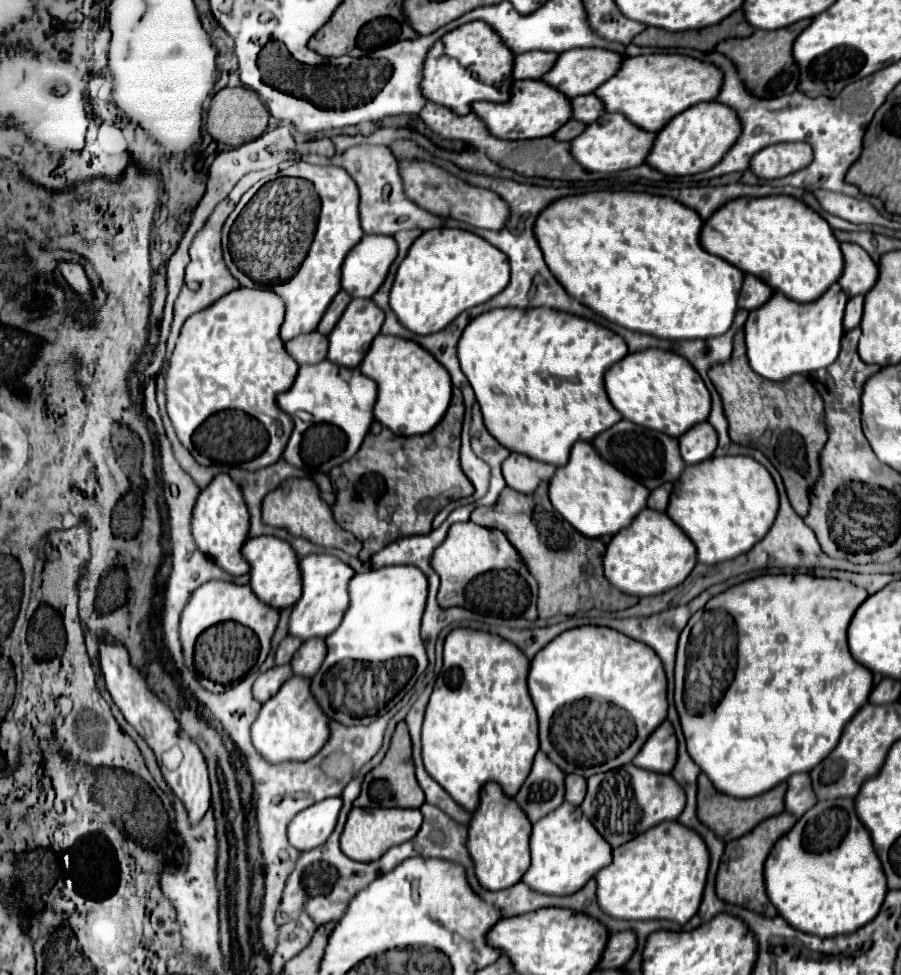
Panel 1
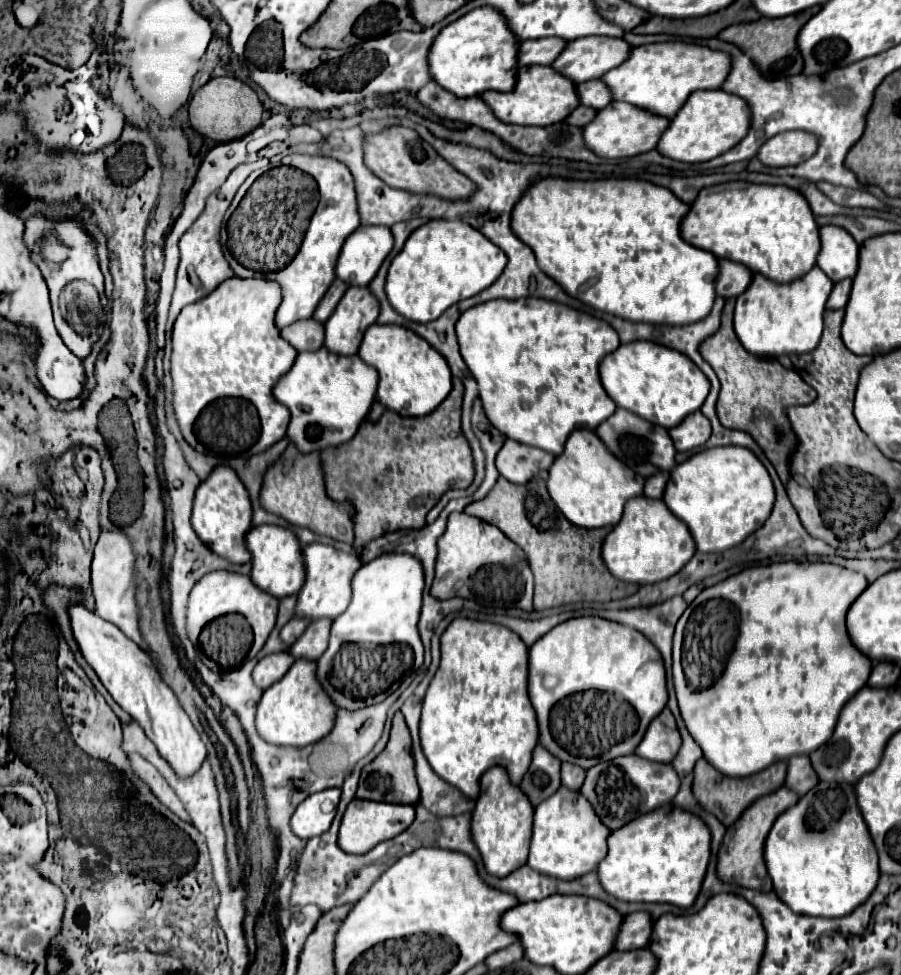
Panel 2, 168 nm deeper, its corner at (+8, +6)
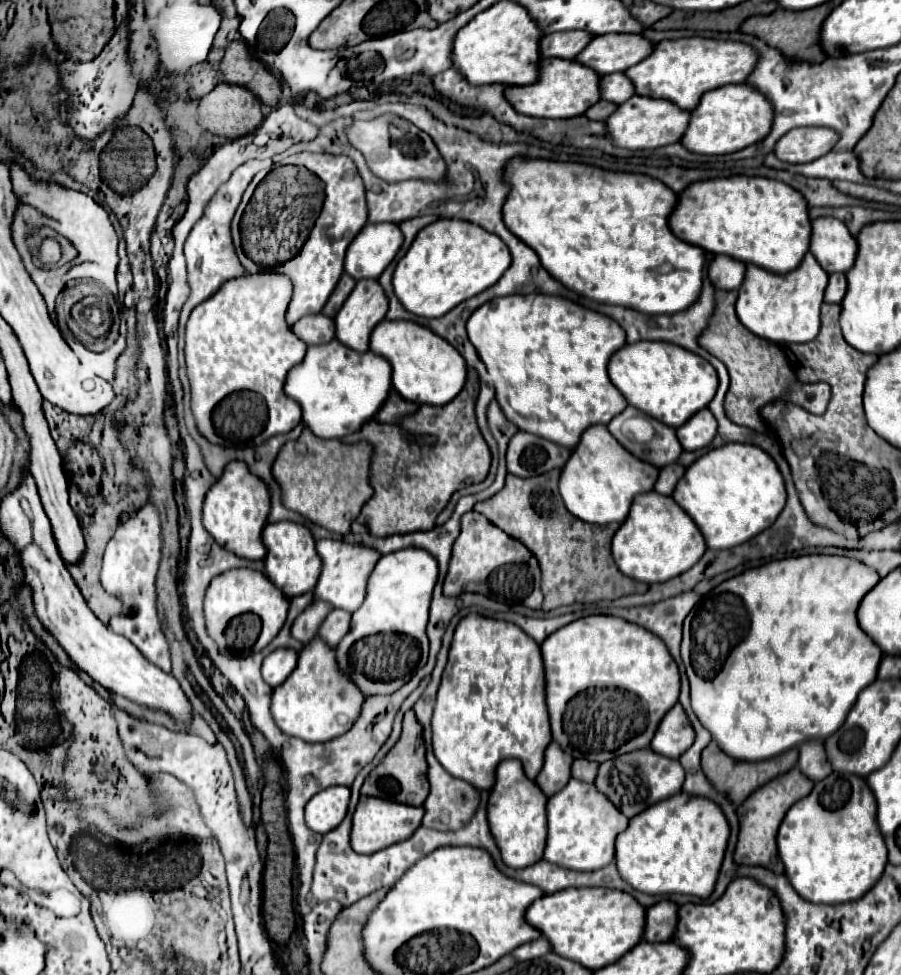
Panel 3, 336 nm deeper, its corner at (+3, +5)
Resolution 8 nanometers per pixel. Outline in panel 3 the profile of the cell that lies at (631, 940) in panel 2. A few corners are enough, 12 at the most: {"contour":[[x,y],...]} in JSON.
{"contour":[[661,901],[647,909],[643,941],[669,941],[677,905]]}

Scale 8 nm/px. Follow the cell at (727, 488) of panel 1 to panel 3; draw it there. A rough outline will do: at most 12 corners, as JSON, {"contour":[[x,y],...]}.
{"contour":[[725,443],[671,497],[709,549],[773,525],[787,493],[761,447]]}

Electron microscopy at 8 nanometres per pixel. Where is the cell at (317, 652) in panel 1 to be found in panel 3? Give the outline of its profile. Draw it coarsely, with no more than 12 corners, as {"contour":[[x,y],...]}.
{"contour":[[333,609],[317,637],[335,647],[349,631],[351,613]]}

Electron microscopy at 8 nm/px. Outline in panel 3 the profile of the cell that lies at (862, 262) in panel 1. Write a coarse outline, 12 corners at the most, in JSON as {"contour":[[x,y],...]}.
{"contour":[[839,219],[813,221],[809,251],[829,275],[847,273],[857,239]]}

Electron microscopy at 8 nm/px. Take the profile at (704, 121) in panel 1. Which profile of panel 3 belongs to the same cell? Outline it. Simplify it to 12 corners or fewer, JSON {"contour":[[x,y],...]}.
{"contour":[[745,83],[707,91],[681,145],[727,155],[769,133],[773,107]]}

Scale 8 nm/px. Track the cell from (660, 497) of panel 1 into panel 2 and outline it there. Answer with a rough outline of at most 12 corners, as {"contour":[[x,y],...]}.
{"contour":[[656,472],[646,480],[644,494],[662,498],[668,472]]}

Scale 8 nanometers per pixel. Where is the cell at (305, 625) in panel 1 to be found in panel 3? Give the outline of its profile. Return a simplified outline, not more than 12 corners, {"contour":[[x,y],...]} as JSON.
{"contour":[[317,541],[315,599],[349,613],[365,599],[375,549]]}

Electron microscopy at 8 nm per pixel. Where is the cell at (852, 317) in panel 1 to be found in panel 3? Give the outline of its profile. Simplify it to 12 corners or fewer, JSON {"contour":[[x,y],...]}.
{"contour":[[829,275],[825,303],[841,303],[847,293],[847,277]]}

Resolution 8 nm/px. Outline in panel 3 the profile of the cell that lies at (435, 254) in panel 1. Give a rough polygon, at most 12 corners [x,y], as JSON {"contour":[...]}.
{"contour":[[461,219],[419,231],[393,287],[433,319],[495,285],[511,253]]}

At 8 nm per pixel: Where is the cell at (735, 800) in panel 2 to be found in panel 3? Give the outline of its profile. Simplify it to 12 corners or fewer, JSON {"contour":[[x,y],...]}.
{"contour":[[715,741],[701,753],[709,783],[739,807],[797,765],[797,749],[743,763]]}

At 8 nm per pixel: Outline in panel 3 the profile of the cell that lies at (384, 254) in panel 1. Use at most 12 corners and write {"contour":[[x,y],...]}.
{"contour":[[367,223],[347,249],[345,271],[377,279],[395,259],[403,233]]}

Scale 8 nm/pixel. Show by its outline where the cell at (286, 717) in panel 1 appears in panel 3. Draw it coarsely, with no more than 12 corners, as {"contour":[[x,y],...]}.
{"contour":[[313,639],[273,689],[285,735],[325,743],[351,729],[361,691]]}

